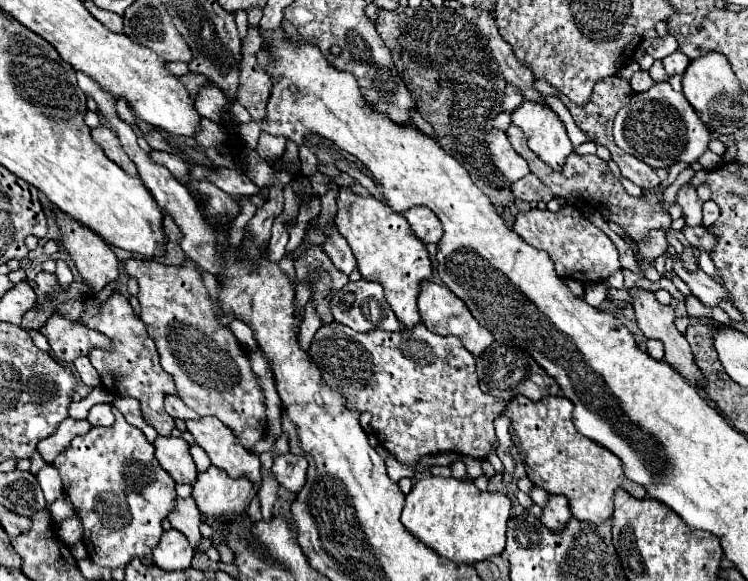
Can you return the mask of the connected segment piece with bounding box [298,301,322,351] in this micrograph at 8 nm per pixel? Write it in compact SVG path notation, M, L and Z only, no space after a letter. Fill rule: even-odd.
M308 301L306 317L304 317L302 325L300 325L300 337L298 337L298 345L302 345L302 349L304 349L304 351L308 349L310 341L312 341L312 337L314 337L314 333L316 333L316 329L318 329L320 325L322 325L322 323L320 323L320 317L316 315L316 311L314 311L312 303Z

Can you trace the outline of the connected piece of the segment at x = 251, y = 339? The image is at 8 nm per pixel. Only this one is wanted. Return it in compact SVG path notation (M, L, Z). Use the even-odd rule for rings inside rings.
M236 319L236 321L230 323L230 329L232 329L234 335L238 337L238 341L242 341L242 343L254 343L254 349L258 349L256 337L254 337L254 333L252 333L252 329L250 329L250 325L248 325L246 321Z

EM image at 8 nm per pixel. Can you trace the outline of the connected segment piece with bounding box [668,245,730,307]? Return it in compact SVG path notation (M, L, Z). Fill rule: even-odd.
M668 245L668 248L672 255L672 261L674 261L674 271L676 271L676 275L678 275L684 283L688 283L688 287L690 287L690 291L692 291L694 297L698 297L698 299L700 299L704 305L708 305L708 307L718 307L720 301L730 301L730 295L726 293L726 289L724 289L722 283L718 283L716 279L712 279L710 275L706 275L702 269L698 269L696 273L686 271L686 269L682 267L682 263L678 261L678 257L674 257L674 255L676 255L675 249L671 245Z

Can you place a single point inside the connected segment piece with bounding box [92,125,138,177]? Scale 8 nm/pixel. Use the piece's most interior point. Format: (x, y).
(106, 138)

